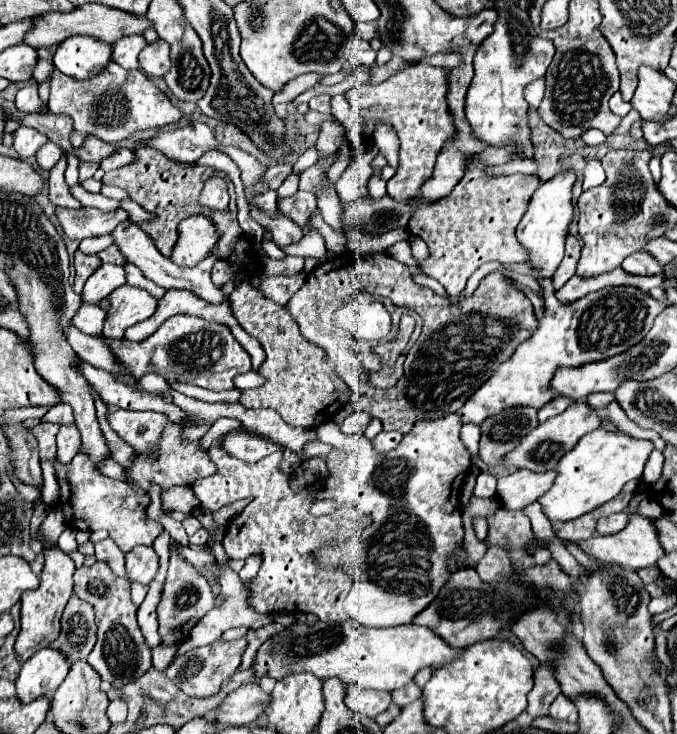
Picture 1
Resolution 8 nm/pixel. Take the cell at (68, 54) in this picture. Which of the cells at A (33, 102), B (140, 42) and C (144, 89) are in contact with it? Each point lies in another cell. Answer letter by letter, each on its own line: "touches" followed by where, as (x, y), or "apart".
A: apart
B: touches (111, 52)
C: touches (80, 79)

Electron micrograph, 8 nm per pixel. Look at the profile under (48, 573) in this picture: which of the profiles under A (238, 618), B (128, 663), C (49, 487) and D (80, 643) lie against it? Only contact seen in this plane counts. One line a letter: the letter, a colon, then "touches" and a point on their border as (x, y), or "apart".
A: apart
B: touches (72, 580)
C: apart
D: touches (60, 619)

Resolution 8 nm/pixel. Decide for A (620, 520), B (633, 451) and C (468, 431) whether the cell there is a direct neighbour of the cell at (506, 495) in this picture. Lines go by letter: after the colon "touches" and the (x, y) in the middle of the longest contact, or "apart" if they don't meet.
A: apart
B: touches (551, 486)
C: apart

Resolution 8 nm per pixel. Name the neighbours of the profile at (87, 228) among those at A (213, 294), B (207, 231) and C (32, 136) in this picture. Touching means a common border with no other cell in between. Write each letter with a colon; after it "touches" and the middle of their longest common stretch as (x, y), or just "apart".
A: touches (117, 225)
B: apart
C: apart

